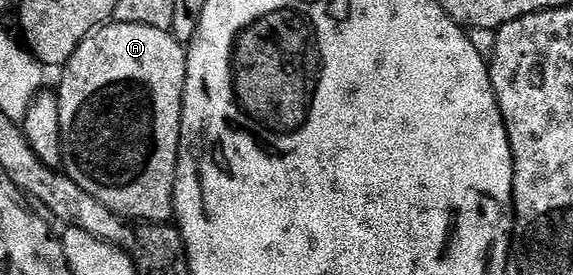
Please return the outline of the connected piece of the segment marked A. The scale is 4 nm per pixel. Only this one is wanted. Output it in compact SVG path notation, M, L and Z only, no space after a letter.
M109 22L98 28L86 38L72 53L61 72L62 84L56 87L58 104L60 105L60 133L62 134L62 167L64 174L84 193L92 193L100 205L108 205L117 215L126 221L138 219L142 223L170 223L174 219L174 178L178 172L178 142L182 128L182 98L184 89L188 86L188 51L183 44L178 43L173 34L160 29L152 29L152 25L128 25L127 23Z

